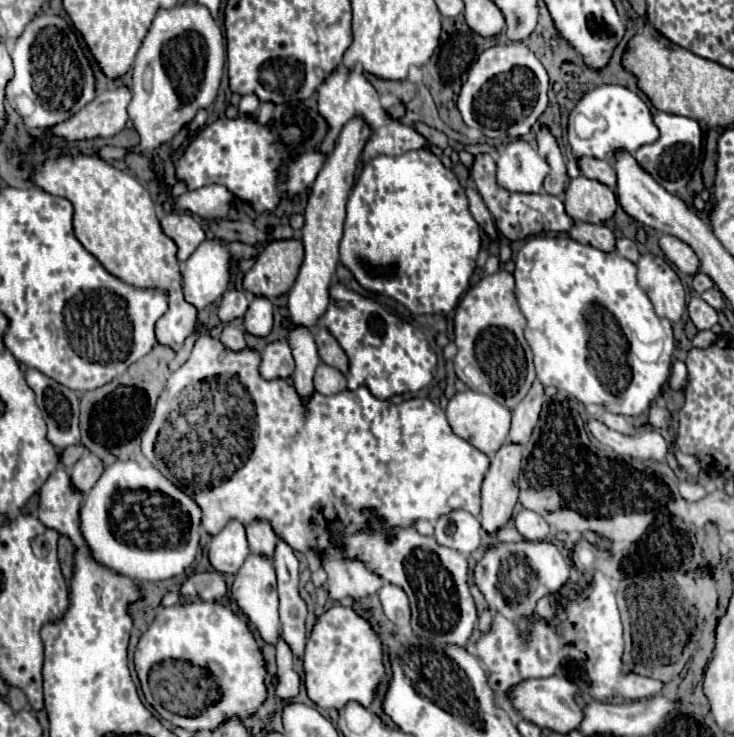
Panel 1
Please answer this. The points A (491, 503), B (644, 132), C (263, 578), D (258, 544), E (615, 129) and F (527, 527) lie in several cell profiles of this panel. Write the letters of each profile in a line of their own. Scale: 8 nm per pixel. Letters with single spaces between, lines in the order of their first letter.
A
B E
C
D
F

